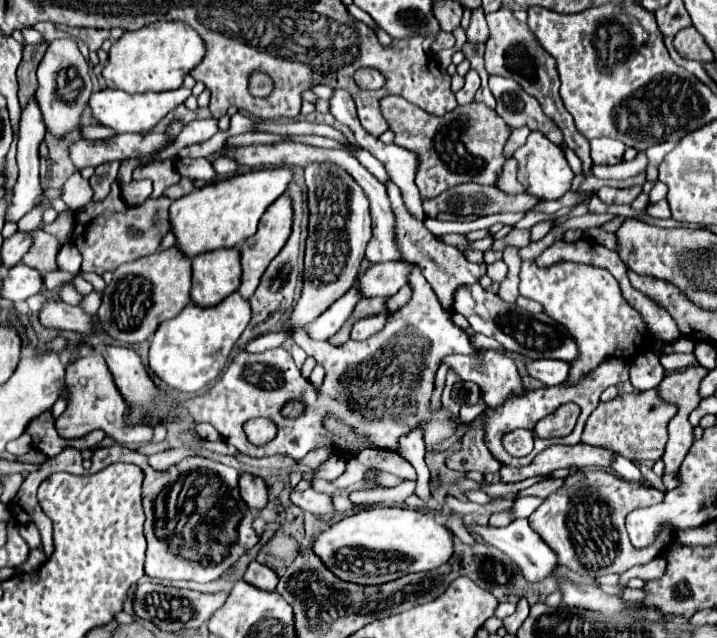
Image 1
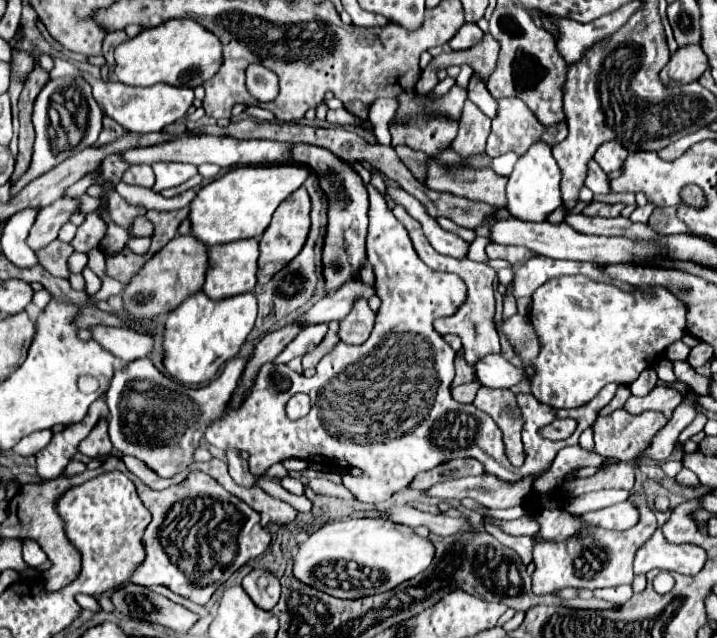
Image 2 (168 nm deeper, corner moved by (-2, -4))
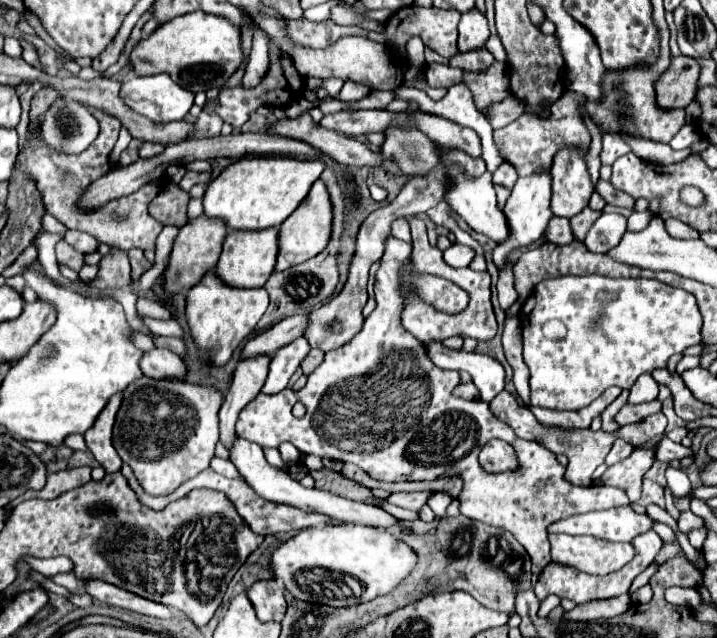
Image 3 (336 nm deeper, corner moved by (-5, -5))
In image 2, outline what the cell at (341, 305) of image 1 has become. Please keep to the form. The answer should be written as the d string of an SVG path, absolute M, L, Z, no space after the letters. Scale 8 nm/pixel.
M318 323L318 325L306 327L304 331L300 331L300 335L292 343L288 343L288 347L284 349L284 353L280 353L274 359L274 363L288 363L290 359L294 359L298 355L310 353L324 339L326 333L328 333L328 325L326 323Z

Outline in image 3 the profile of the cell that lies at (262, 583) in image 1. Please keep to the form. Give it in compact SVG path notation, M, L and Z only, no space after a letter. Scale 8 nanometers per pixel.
M259 580L247 590L247 596L261 622L271 622L271 620L281 622L283 620L285 610L287 610L283 590L273 590L267 580Z

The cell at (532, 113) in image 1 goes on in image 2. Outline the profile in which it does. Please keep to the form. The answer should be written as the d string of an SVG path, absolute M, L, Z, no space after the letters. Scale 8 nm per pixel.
M506 97L506 99L498 99L498 113L492 119L492 133L490 133L488 143L486 143L486 153L490 157L498 157L498 155L502 155L506 151L516 151L518 155L522 155L536 141L546 141L548 145L556 145L562 139L566 139L566 135L568 135L566 123L562 123L562 129L544 127L544 125L538 123L536 115L526 107L526 103L522 103L522 99Z

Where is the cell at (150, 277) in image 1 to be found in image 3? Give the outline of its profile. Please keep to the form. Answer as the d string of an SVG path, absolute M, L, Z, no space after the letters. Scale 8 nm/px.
M201 214L193 220L189 220L177 234L173 250L171 250L171 258L169 258L169 266L163 272L165 276L165 286L163 290L167 294L177 294L177 292L187 292L189 288L193 288L207 270L213 270L217 266L219 254L221 254L221 246L223 240L227 236L227 228L225 224L221 224L221 220L209 220L209 216Z

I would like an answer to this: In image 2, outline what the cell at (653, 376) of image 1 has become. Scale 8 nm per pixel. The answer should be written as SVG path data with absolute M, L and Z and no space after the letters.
M648 367L646 371L642 371L642 375L638 375L638 379L630 385L630 391L632 395L638 395L638 397L644 397L650 393L650 389L654 389L658 383L658 375L656 375L656 369L654 367Z

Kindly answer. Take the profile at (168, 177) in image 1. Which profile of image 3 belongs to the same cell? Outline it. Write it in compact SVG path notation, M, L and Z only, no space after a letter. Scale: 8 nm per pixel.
M187 172L183 178L181 178L181 182L179 182L179 186L183 188L183 190L191 190L195 184L199 184L199 182L209 182L209 174L207 172Z

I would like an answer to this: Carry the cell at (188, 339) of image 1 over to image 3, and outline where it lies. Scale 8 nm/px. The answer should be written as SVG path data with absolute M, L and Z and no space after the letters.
M209 270L201 282L197 282L189 292L187 292L187 322L193 340L199 346L199 352L213 360L217 366L223 366L233 350L255 330L259 318L265 314L269 306L269 294L265 288L233 288L227 286L215 270Z

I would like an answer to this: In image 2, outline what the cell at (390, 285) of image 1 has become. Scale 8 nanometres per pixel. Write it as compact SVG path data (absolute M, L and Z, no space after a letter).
M358 277L354 279L354 283L346 283L338 291L328 293L324 299L320 299L300 317L300 321L306 325L342 321L350 313L350 307L354 307L354 299L370 299L372 295L376 295L374 285L364 283Z

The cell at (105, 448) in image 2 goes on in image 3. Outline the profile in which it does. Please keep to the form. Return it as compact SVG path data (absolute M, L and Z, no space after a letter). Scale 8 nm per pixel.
M119 392L117 396L111 396L109 404L105 406L105 412L101 412L101 416L97 418L97 424L93 424L93 428L89 428L89 432L85 432L87 448L91 450L95 460L105 468L107 474L121 470L121 458L117 456L117 452L111 444L111 430L113 430L115 414L121 406L121 396L123 396L123 392Z

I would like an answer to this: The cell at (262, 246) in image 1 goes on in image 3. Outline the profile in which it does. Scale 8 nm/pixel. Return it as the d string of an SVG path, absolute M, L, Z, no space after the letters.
M317 180L317 184L313 184L313 188L311 188L309 196L303 200L303 204L281 224L279 256L277 256L275 270L287 270L305 260L311 260L313 256L317 256L317 252L323 252L329 244L331 222L333 222L333 208L329 204L329 192L325 188L325 182Z

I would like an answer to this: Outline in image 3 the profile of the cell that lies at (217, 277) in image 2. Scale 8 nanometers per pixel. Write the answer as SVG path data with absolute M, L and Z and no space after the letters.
M265 228L261 232L229 232L217 264L219 278L235 288L261 288L275 270L279 252L279 228Z

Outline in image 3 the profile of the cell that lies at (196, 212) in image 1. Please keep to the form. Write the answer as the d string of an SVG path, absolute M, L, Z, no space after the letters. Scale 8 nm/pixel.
M249 156L245 160L235 160L223 172L209 182L203 206L205 214L211 218L223 218L229 230L263 230L271 226L281 226L285 218L303 202L309 194L311 184L321 176L325 164L321 160L297 160L289 156Z

